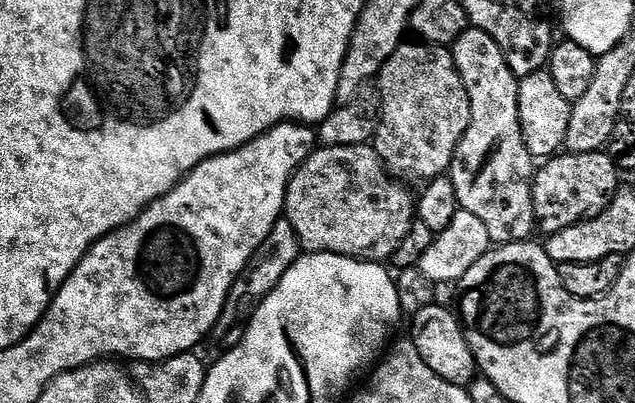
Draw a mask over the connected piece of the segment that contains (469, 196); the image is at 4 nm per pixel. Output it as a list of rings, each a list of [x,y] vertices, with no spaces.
[[[468,27],[455,39],[453,55],[471,107],[469,126],[449,169],[458,207],[484,224],[492,245],[530,241],[531,228],[533,232],[536,227],[531,205],[533,157],[523,145],[519,126],[519,80],[497,42],[479,28]]]

